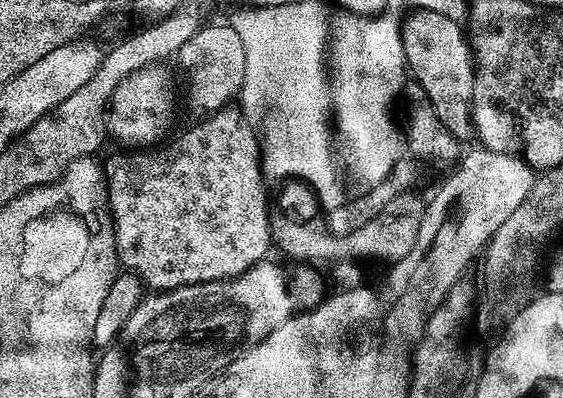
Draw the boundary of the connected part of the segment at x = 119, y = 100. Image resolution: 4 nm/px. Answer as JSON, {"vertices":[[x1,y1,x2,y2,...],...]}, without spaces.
{"vertices":[[162,64,146,66,129,74,110,97,106,128,109,137,122,145,119,147,154,148,167,137,165,134,174,122,174,82,166,68]]}

